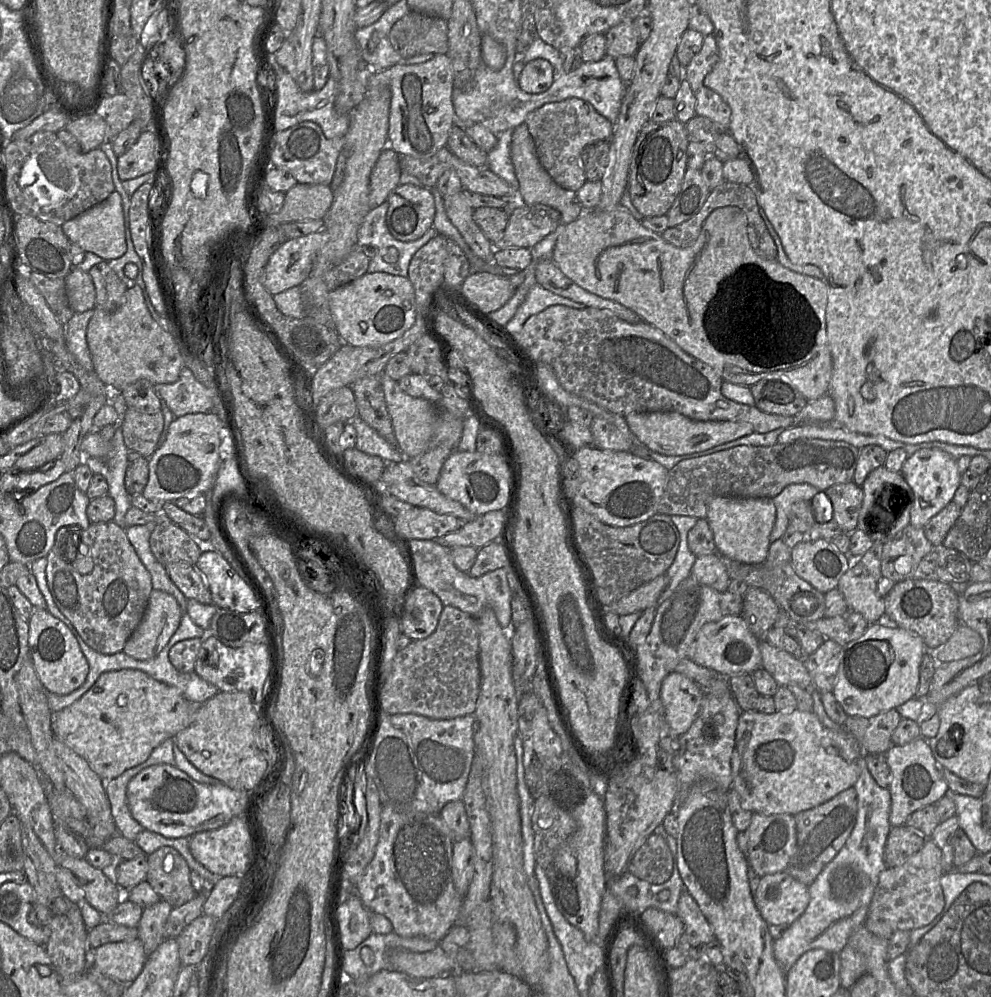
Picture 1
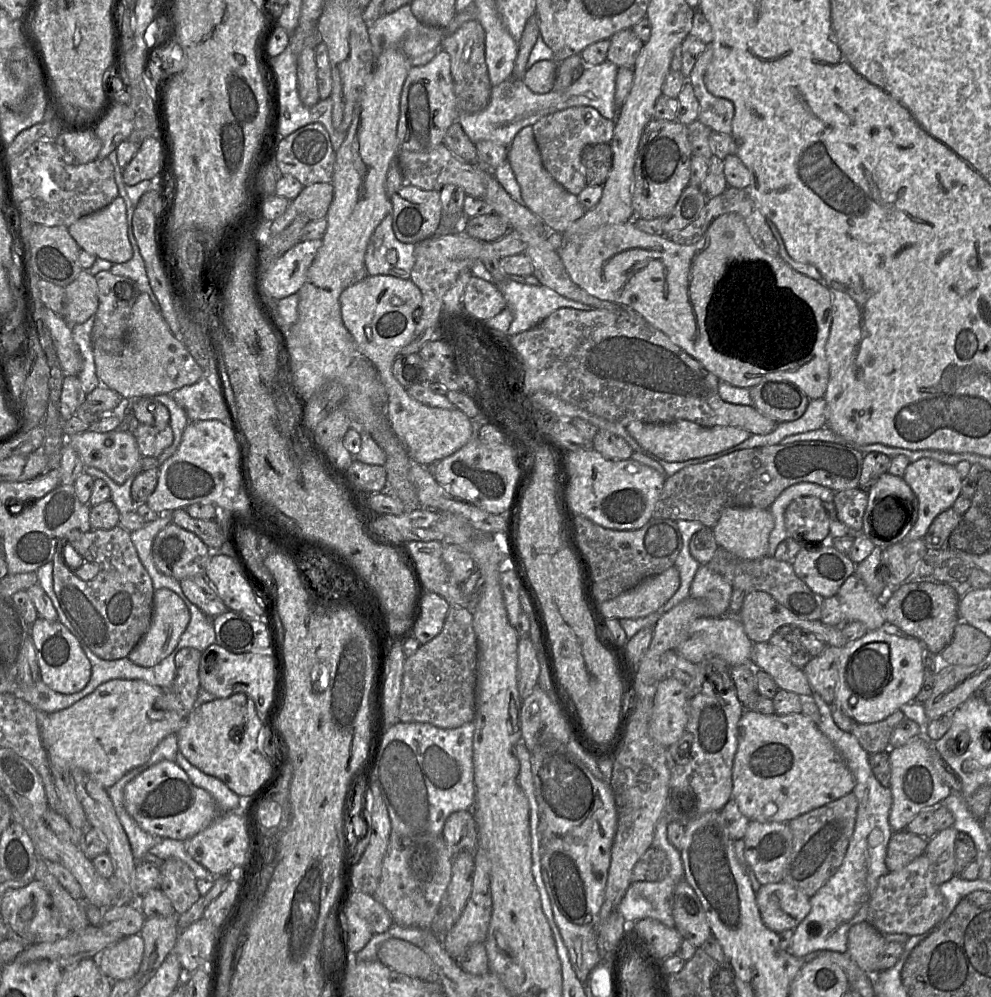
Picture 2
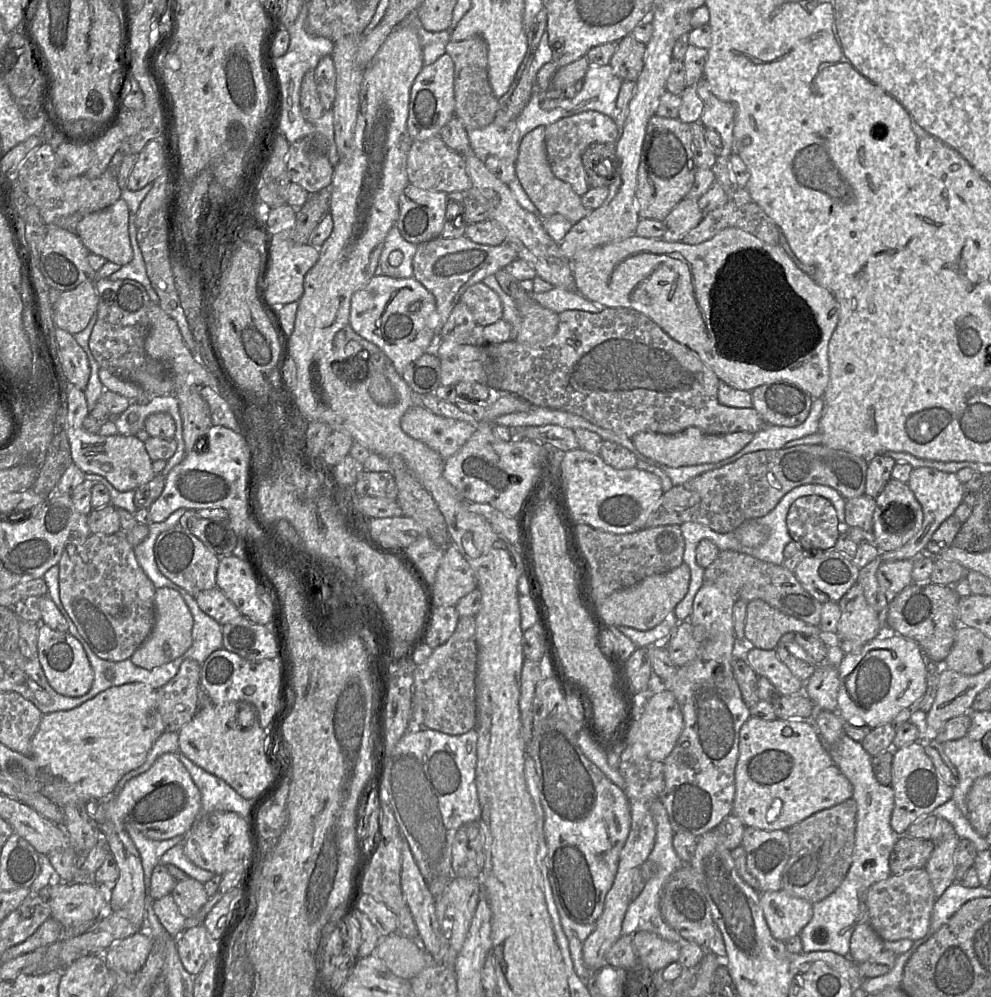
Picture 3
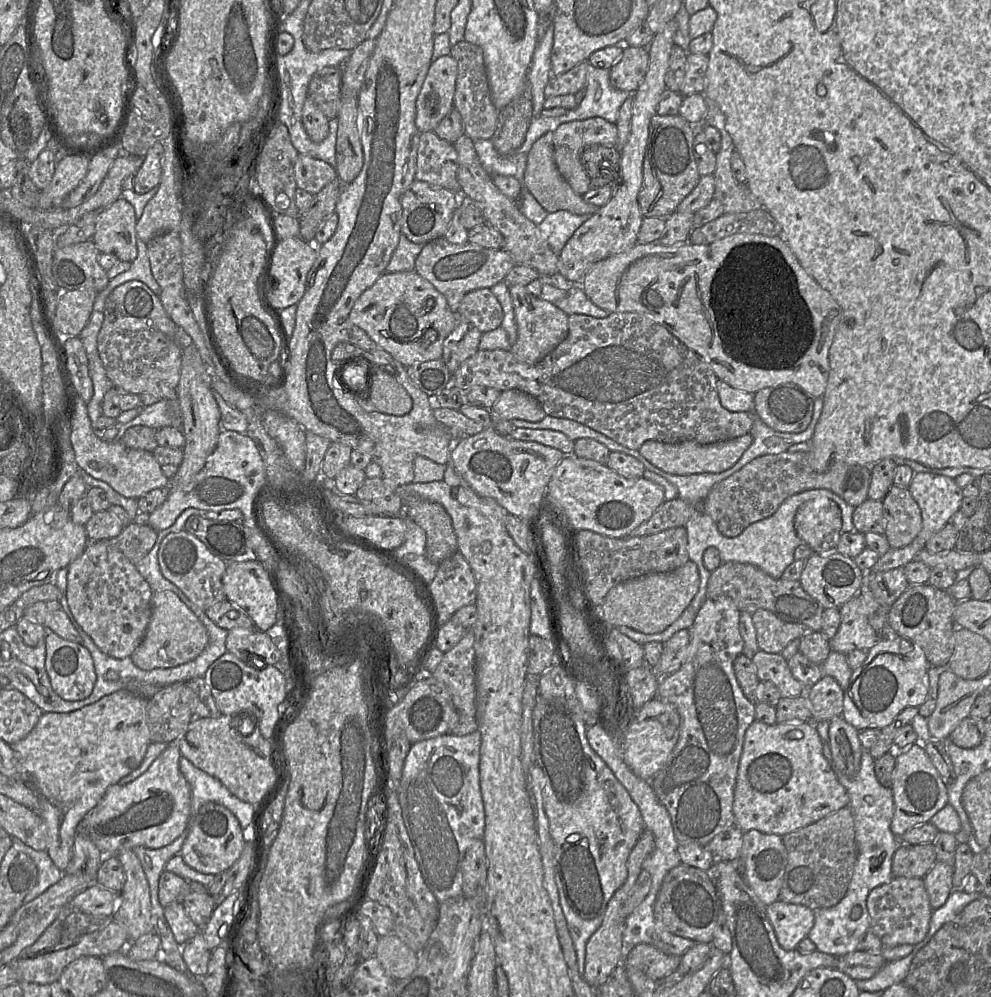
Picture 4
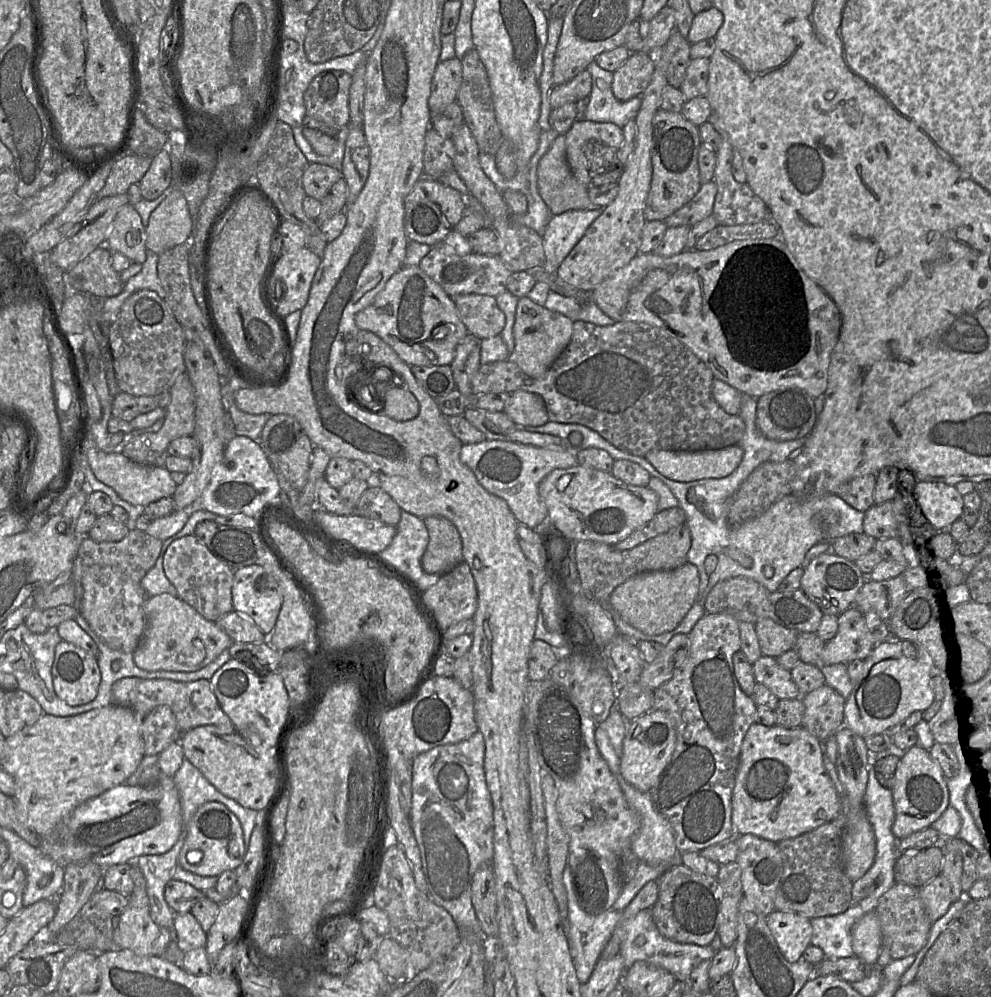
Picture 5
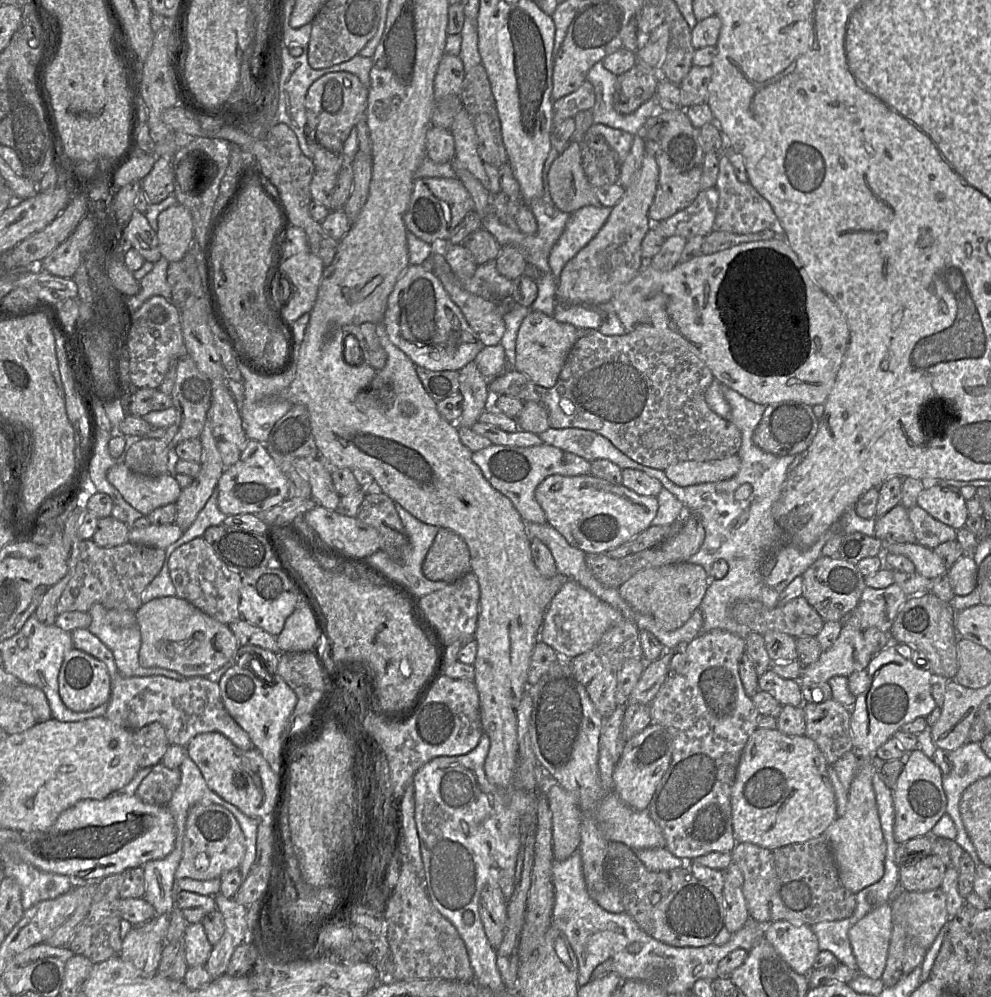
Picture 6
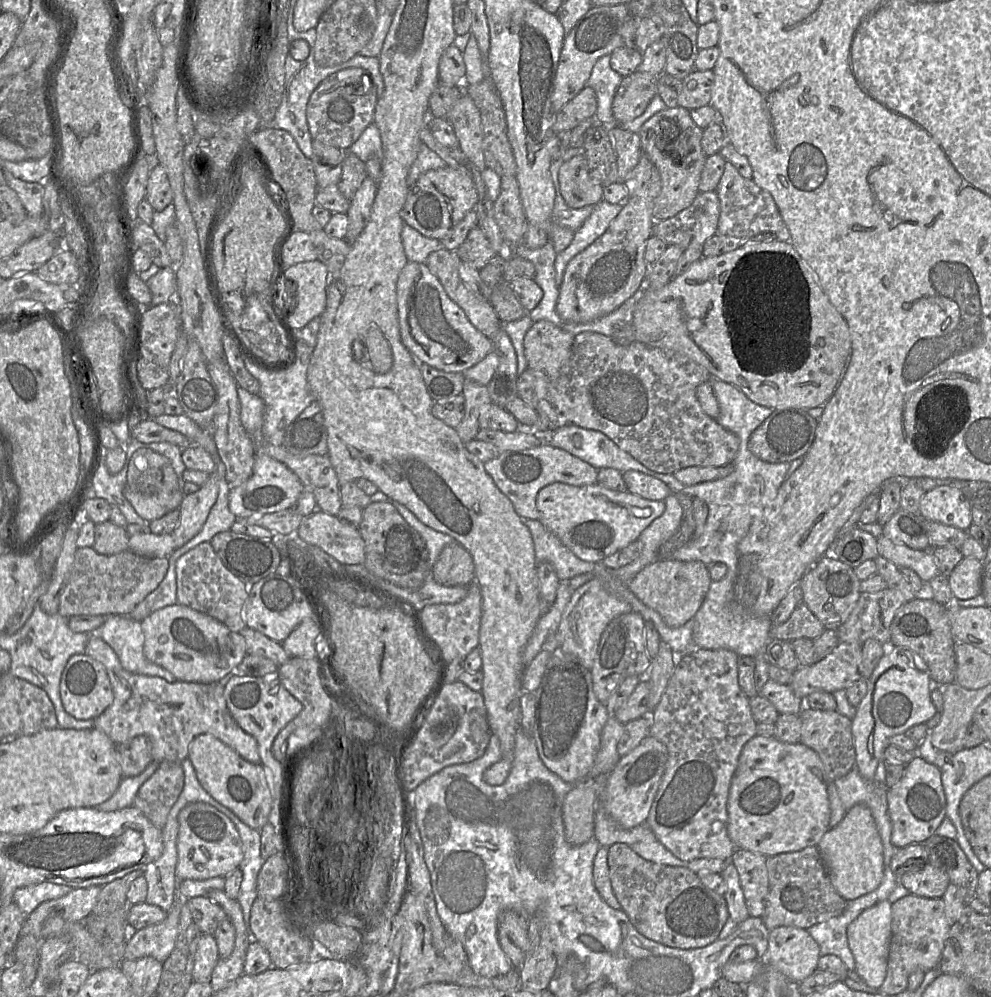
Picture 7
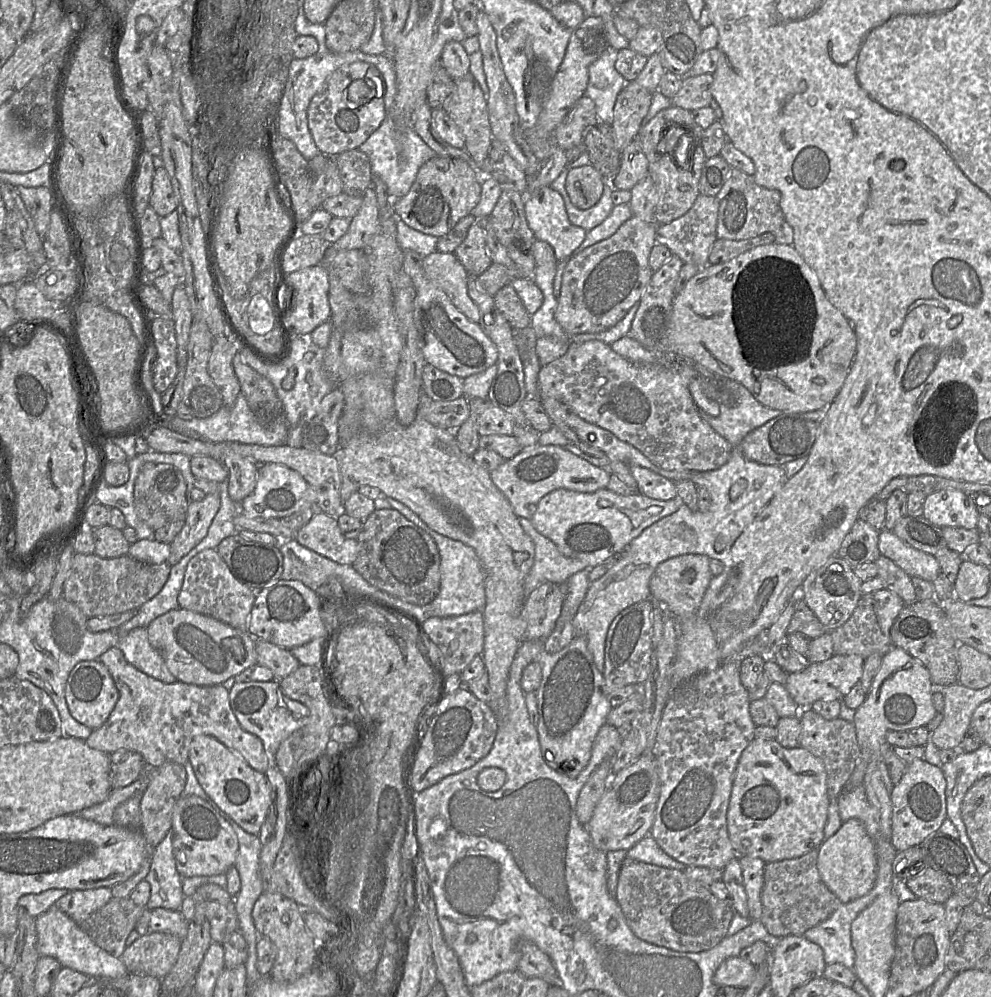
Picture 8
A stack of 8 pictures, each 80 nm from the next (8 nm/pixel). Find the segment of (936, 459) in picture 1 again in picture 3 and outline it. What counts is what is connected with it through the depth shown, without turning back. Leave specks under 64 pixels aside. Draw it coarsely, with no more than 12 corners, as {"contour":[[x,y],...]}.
{"contour":[[913,468],[908,486],[923,510],[919,531],[882,561],[917,559],[963,502],[955,473]]}

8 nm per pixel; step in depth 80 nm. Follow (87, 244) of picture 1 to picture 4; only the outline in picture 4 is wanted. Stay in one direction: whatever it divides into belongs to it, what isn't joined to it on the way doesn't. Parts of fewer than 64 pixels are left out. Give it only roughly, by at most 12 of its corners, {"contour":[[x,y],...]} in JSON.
{"contour":[[119,198],[100,213],[101,253],[137,257],[134,207]]}

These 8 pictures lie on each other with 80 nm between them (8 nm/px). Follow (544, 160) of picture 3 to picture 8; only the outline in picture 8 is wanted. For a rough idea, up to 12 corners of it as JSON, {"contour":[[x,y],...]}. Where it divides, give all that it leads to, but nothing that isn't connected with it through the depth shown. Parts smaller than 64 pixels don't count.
{"contour":[[592,165],[568,170],[572,203],[587,210],[608,181]]}

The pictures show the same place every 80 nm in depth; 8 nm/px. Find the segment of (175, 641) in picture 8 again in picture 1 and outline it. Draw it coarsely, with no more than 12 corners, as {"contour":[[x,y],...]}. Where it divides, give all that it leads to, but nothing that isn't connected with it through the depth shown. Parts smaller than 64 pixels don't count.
{"contour":[[153,589],[123,651],[156,657],[178,629],[177,600]]}

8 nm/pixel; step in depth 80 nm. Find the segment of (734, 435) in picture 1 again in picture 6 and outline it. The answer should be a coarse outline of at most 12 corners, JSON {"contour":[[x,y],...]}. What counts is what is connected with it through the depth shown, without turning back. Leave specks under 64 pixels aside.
{"contour":[[732,455],[711,461],[684,461],[665,475],[686,487],[728,480],[740,469]]}

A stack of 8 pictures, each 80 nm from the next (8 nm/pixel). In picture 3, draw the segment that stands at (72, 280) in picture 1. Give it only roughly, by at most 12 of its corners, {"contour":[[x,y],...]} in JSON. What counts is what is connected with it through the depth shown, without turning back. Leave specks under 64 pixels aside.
{"contour":[[94,281],[61,292],[55,327],[74,335],[98,308]]}

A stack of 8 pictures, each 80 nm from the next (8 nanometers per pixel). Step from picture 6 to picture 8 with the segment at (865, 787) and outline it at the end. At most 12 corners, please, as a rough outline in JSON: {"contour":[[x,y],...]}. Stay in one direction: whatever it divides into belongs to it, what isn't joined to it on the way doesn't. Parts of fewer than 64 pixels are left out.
{"contour":[[855,818],[818,848],[817,869],[843,903],[877,878],[875,845]]}

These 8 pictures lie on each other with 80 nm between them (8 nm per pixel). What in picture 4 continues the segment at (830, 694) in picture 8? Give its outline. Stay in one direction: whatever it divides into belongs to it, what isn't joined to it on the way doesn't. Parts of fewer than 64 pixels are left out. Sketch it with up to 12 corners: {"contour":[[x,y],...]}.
{"contour":[[859,595],[840,611],[833,651],[868,651],[880,637]]}

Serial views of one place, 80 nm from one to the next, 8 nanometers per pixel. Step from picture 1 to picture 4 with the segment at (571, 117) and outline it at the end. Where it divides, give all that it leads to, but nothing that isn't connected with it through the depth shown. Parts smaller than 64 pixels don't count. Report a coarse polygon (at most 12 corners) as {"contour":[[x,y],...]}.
{"contour":[[600,117],[553,131],[557,169],[575,193],[590,190],[581,153],[616,146],[616,124]]}

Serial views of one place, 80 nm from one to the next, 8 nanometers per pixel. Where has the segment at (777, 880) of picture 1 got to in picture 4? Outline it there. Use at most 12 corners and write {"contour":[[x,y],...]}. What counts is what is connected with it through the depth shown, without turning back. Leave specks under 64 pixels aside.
{"contour":[[766,906],[779,945],[795,950],[814,924],[810,908]]}

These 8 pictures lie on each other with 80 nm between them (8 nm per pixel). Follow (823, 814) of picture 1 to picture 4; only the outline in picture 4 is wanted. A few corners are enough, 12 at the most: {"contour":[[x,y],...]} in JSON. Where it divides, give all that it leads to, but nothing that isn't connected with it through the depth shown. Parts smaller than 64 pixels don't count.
{"contour":[[851,808],[782,839],[778,900],[837,905],[856,863]]}

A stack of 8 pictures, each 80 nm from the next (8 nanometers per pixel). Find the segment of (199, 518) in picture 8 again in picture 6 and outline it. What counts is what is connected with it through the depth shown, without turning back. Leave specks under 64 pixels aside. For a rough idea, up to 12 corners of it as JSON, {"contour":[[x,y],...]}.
{"contour":[[206,416],[200,471],[181,490],[175,523],[186,531],[217,488],[224,466]]}

